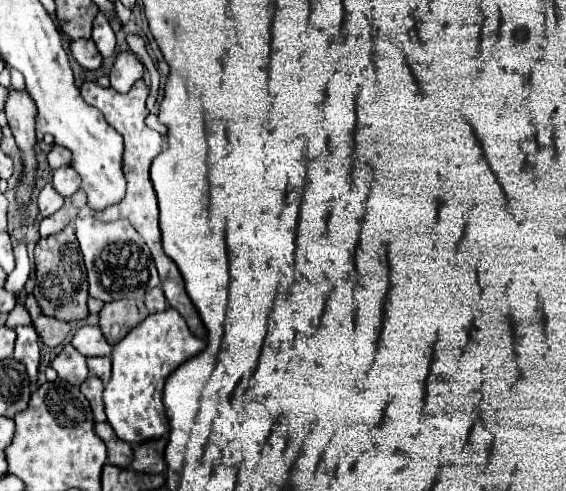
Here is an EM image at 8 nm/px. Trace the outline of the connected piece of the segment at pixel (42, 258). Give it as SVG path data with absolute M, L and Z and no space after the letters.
M66 226L56 236L42 238L34 248L34 262L36 262L36 284L32 294L46 316L56 316L56 320L80 322L88 316L88 280L86 268L82 260L82 252L78 248L78 240L74 236L74 226Z

